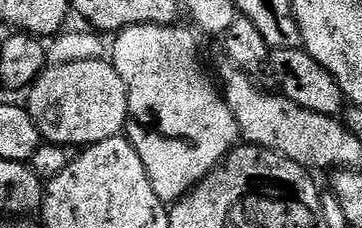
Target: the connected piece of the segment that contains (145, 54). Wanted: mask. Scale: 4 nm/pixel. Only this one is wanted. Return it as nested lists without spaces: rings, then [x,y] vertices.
[[[183,22],[174,24],[138,24],[132,28],[124,28],[122,32],[114,37],[115,45],[110,45],[109,62],[117,70],[117,74],[121,74],[121,82],[125,82],[125,90],[127,91],[127,114],[129,123],[125,129],[126,139],[131,141],[131,145],[137,150],[137,154],[141,158],[141,162],[145,166],[145,170],[149,174],[149,182],[153,186],[153,194],[157,194],[157,198],[161,198],[164,202],[174,202],[190,192],[196,184],[200,184],[208,174],[213,171],[228,152],[236,147],[237,141],[240,139],[239,127],[233,118],[233,110],[229,110],[223,93],[217,87],[216,81],[207,77],[207,72],[203,69],[203,64],[199,61],[199,36],[191,28],[186,28]]]

